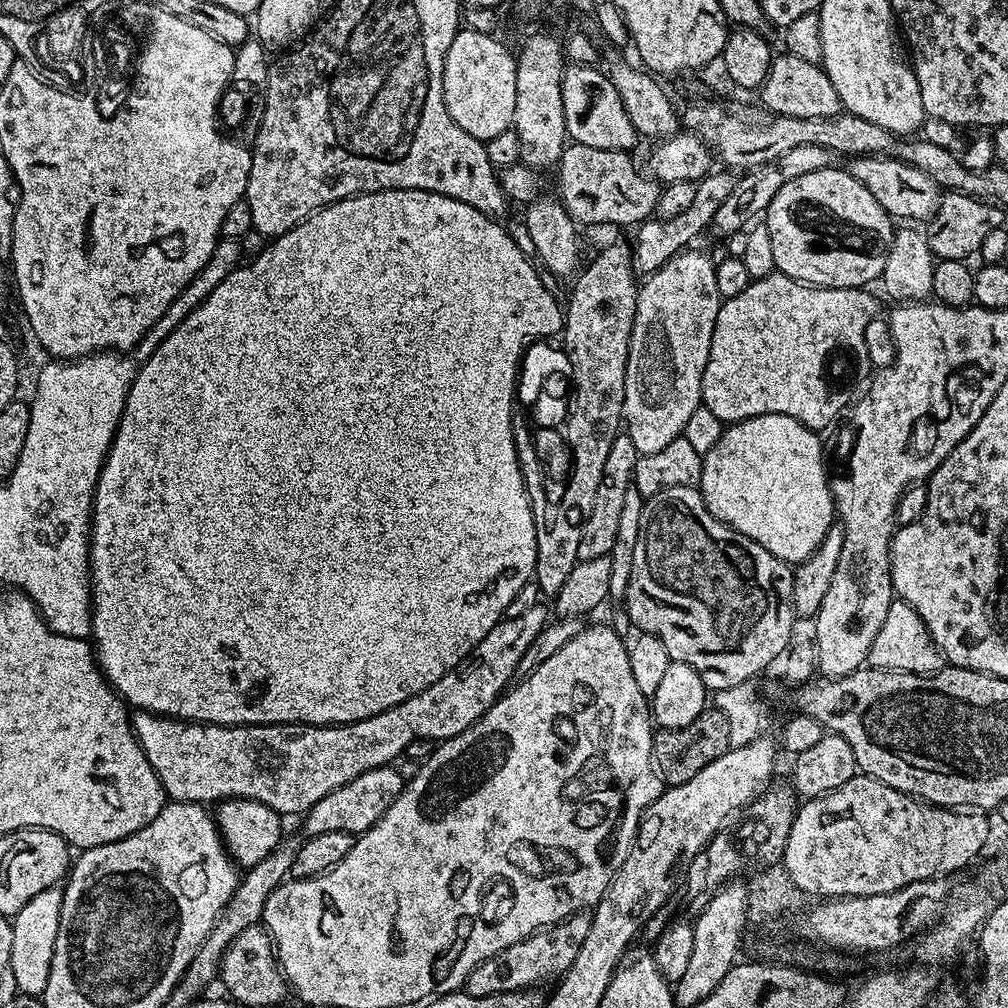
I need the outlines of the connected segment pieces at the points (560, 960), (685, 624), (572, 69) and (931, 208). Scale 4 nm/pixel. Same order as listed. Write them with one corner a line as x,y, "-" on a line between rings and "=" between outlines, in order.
587,911
578,912
575,916
570,916
559,924
552,925
551,928
542,928
539,932
532,933
522,942
514,942
506,950
498,950
490,958
483,960
479,966
468,975
464,981
463,991
474,994
475,996
485,996
486,994
502,994
503,992
521,992
524,988
543,985
543,980
555,981
563,976
566,970
570,970
570,962
574,962
582,942
586,942
586,934
590,931
591,915
=
695,487
666,488
653,496
647,497
642,510
642,522
638,526
638,542
634,546
634,566
630,570
630,582
624,595
623,607
628,607
628,616
636,630
646,634
654,634
654,638
662,641
666,646
666,654
670,654
672,661
677,660
686,666
690,666
702,678
705,688
713,693
722,690
730,690
730,686
747,684
759,674
763,668
768,668
772,663
779,661
787,653
792,640
792,620
794,621
794,609
792,607
792,574
793,569
783,560
774,558
766,546
758,546
750,538
746,538
740,532
736,532
723,524
704,505
704,498
=
591,64
565,67
561,94
565,130
571,143
622,152
628,152
635,146
638,133
634,130
634,122
630,122
630,114
626,114
626,106
622,106
622,98
618,98
614,82
610,82
610,78
599,67
=
867,154
851,157
847,161
846,170
854,178
858,178
858,182
862,182
862,186
866,186
866,190
870,190
870,194
874,194
874,199
878,201
878,206
882,206
882,210
886,210
889,216
899,218
904,222
916,222
912,220
927,221
936,213
936,206
940,202
942,195
941,189
926,174
922,174
922,170
918,170
914,166
910,166
906,162
897,160
895,156
869,156

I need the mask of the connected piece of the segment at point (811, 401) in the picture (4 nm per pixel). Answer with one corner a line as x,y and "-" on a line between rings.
777,271
753,280
746,290
724,300
718,310
710,358
706,358
706,370
702,374
702,404
723,422
762,414
782,414
813,430
830,427
836,415
849,404
846,389
828,385
828,355
848,352
849,362
858,363
864,348
864,335
875,316
876,300
864,288
817,288

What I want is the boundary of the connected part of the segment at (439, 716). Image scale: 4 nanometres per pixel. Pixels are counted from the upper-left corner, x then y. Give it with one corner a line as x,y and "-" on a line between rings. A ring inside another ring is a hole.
538,602
534,606
530,606
530,610
525,610
523,614
518,614
518,618
510,618
504,616
494,626
494,630
490,630
490,634
486,634
486,638
482,638
482,642
478,642
478,646
474,646
474,650
470,650
470,654
463,660
454,670
450,670
446,674
442,674
442,678
438,678
438,682
434,682
434,686
426,686
426,690
422,690
418,694
414,694
410,698
406,698
406,702
398,702
398,706
390,706
390,710
382,710
382,714
374,714
370,718
366,718
362,722
354,722
353,724
202,724
190,720
177,720
170,716
158,716
154,712
145,712
136,710
131,713
132,730
136,733
136,740
142,746
142,750
146,754
146,758
150,762
150,766
158,774
158,778
164,787
165,797
172,802
187,802
189,804
211,805
213,802
221,800
253,800
254,802
262,802
262,806
270,806
270,810
279,812
281,817
288,816
299,817
301,814
306,814
313,806
322,798
326,798
326,794
330,794
330,790
334,790
343,784
349,784
354,778
358,778
358,774
362,774
366,770
374,770
375,768
383,768
396,762
396,759
401,759
404,756
406,746
410,746
410,742
414,742
418,738
430,738
434,742
443,742
454,738
458,734
466,731
471,724
478,722
486,714
486,710
490,710
490,706
495,704
501,696
504,695
506,689
513,683
516,671
518,670
518,662
522,662
522,654
526,654
526,650
530,647
530,642
534,642
534,638
538,638
538,634
543,630
545,624
549,623
550,612
543,608
543,603

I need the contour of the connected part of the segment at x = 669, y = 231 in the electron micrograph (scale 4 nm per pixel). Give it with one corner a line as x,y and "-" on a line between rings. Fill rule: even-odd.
713,170
696,184
694,199
690,202
690,207
682,210
682,214
677,214
675,218
657,220
649,218
635,229
636,240
631,241
632,246
632,266
640,274
651,274
664,267
667,260
673,260
679,252
685,251
689,247
691,240
696,240
708,230
712,225
714,214
726,202
734,183
734,176
731,171

